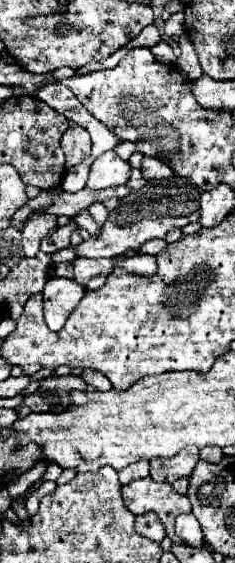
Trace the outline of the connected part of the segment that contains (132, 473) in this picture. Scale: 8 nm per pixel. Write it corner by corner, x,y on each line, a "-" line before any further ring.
138,460
136,464
130,464
128,468
120,470
120,482
126,486
132,480
140,480
148,476
148,460

